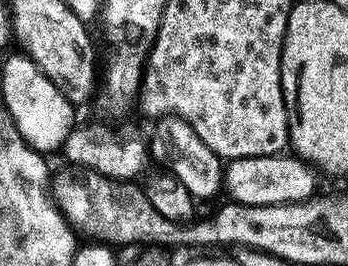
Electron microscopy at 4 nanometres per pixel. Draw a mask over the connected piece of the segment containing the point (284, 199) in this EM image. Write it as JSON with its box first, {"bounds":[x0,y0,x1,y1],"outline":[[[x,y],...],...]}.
{"bounds":[222,154,317,206],"outline":[[[292,154],[238,158],[227,161],[222,168],[222,188],[226,196],[228,192],[227,199],[250,206],[298,204],[317,191],[315,178],[317,179],[313,171]]]}

